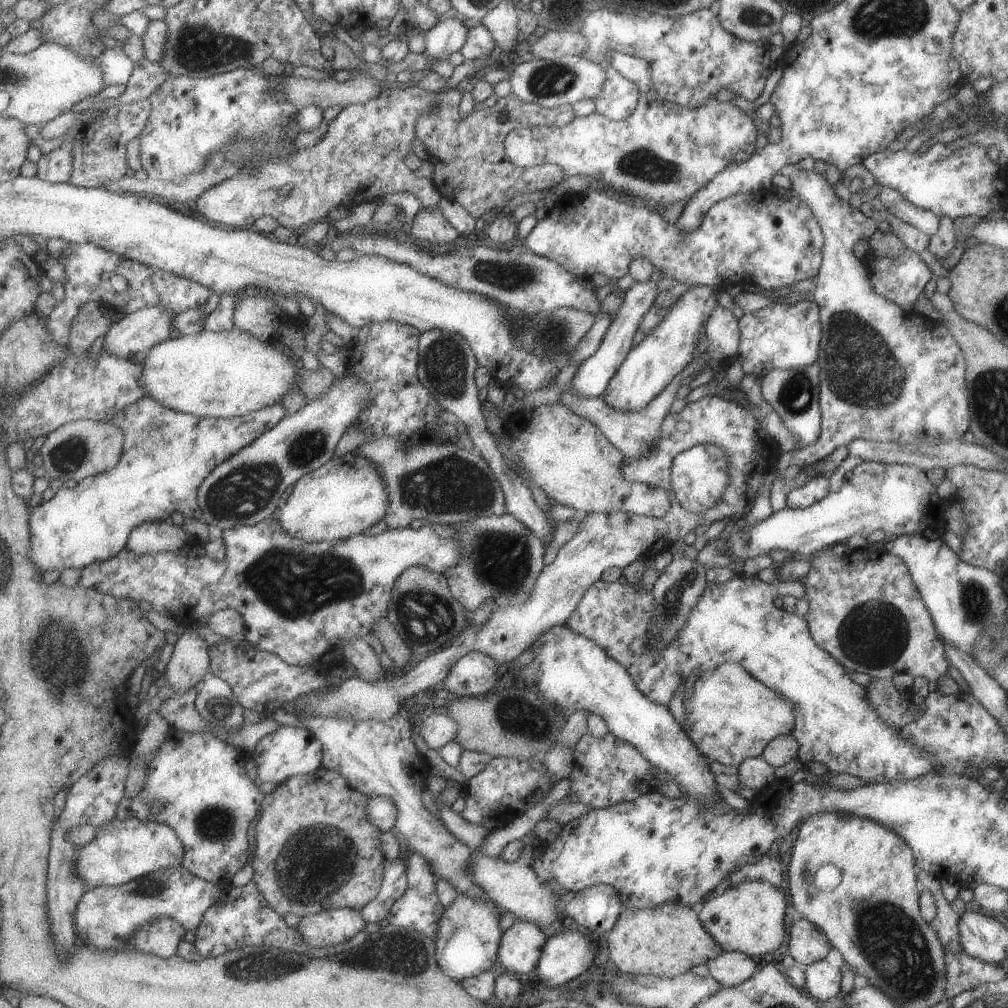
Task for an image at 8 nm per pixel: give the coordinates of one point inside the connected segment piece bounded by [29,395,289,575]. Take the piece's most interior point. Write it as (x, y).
(168, 453)

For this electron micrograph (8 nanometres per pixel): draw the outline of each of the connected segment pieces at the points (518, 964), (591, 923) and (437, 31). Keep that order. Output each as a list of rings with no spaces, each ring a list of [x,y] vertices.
[[[518,919],[505,932],[500,969],[518,975],[528,975],[529,972],[534,972],[539,968],[545,946],[550,939],[540,923]]]
[[[594,885],[567,898],[566,914],[595,935],[605,936],[616,926],[624,910],[620,895],[613,886]]]
[[[459,15],[445,17],[436,28],[426,34],[426,52],[443,63],[450,63],[455,52],[460,52],[468,44],[471,28]]]

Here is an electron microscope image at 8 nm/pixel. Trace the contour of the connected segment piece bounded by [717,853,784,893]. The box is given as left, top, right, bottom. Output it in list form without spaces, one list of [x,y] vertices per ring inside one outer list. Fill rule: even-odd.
[[[770,853],[759,857],[756,861],[739,867],[729,874],[729,878],[718,886],[718,893],[723,893],[730,885],[745,881],[746,879],[760,879],[768,881],[774,886],[780,887],[782,884],[782,864],[780,860]]]

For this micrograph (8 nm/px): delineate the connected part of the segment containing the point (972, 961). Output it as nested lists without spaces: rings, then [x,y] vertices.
[[[945,950],[946,961],[946,995],[950,997],[961,994],[966,989],[978,988],[978,985],[997,983],[1007,971],[977,958],[967,955],[963,950],[953,953]]]

